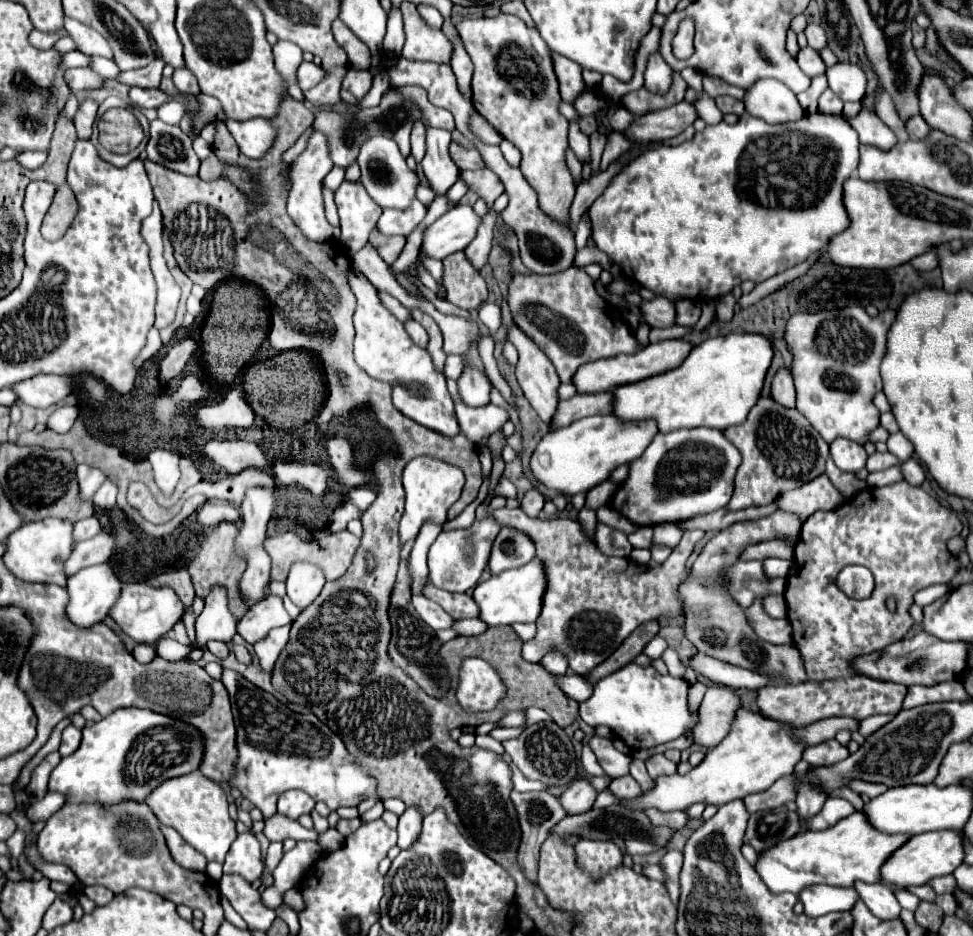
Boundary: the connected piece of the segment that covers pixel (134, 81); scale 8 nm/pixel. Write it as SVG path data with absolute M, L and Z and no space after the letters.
M155 58L155 62L151 62L151 66L139 68L139 70L131 70L131 72L121 72L115 80L127 86L143 86L143 88L157 88L161 84L161 70L163 70L165 62L159 58Z

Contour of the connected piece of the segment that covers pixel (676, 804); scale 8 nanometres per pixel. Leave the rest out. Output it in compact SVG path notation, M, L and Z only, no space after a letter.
M745 708L739 710L731 732L723 738L723 742L715 748L711 748L703 762L695 768L691 768L685 776L673 774L673 776L659 776L655 778L655 786L647 792L643 792L637 798L621 800L619 804L625 808L641 810L655 808L659 812L675 812L675 810L687 810L691 804L715 804L723 806L731 800L745 798L753 792L767 790L777 778L791 774L793 766L801 760L803 744L789 738L785 732L791 726L783 726L781 722L775 722L771 718L763 718L761 714L749 712Z

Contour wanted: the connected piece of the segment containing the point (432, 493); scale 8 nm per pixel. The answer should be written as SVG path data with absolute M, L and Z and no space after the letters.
M453 470L445 472L445 474L423 474L419 476L421 482L403 482L405 488L405 512L399 524L399 542L401 546L405 546L407 542L415 540L419 530L423 528L425 522L435 522L435 524L443 524L447 518L447 510L449 506L461 496L463 484L465 484L465 476L461 470Z

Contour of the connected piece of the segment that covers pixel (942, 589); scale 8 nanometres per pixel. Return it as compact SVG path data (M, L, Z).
M935 584L935 586L929 586L929 588L923 588L915 594L915 604L919 606L927 606L931 602L935 602L937 598L941 598L945 592L947 592L947 584Z

